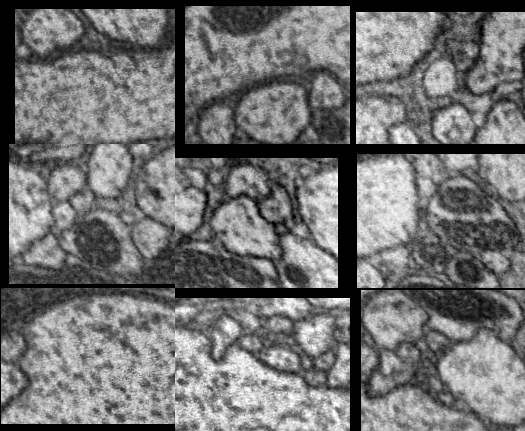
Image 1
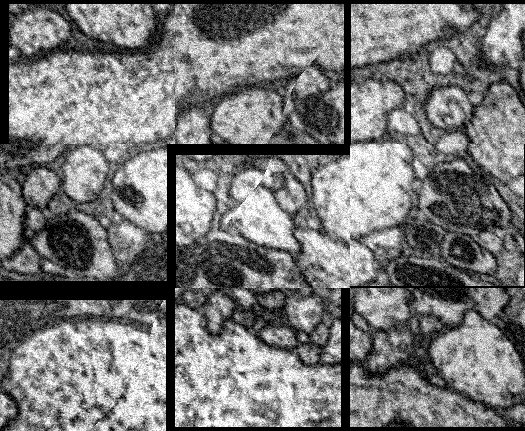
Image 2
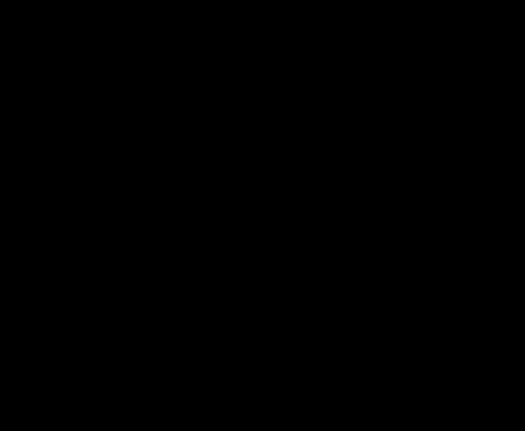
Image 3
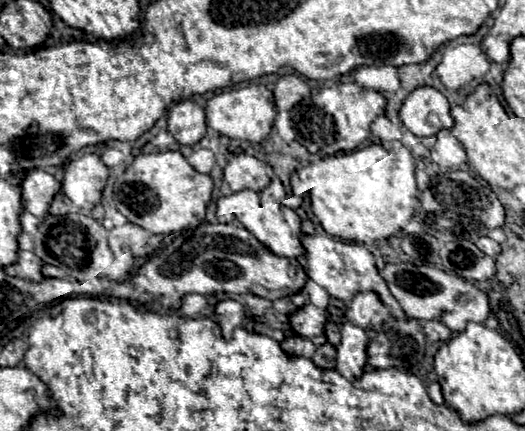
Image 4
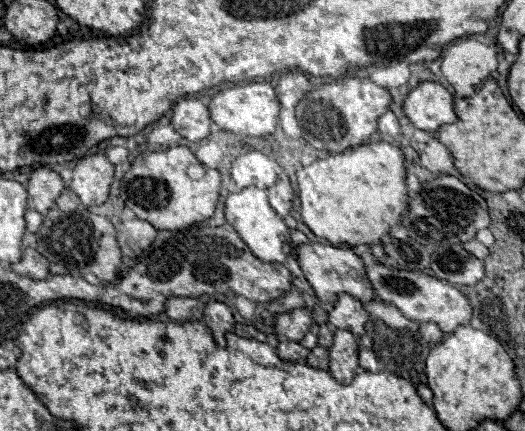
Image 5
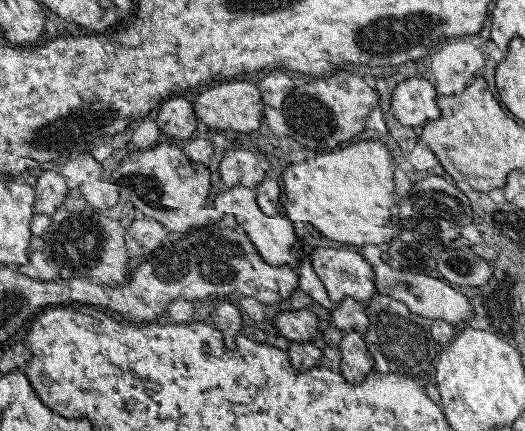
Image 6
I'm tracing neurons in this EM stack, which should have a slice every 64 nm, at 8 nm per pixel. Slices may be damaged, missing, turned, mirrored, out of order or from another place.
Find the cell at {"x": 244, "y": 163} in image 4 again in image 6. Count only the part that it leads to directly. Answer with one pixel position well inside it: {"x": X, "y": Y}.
{"x": 239, "y": 168}

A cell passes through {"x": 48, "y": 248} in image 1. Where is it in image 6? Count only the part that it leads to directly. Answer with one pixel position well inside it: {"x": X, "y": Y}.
{"x": 40, "y": 268}

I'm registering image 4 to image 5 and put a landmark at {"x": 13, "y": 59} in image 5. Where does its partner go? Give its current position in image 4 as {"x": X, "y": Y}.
{"x": 5, "y": 63}

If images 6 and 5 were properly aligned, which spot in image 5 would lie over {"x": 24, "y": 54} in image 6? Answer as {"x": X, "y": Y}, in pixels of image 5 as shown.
{"x": 34, "y": 56}

